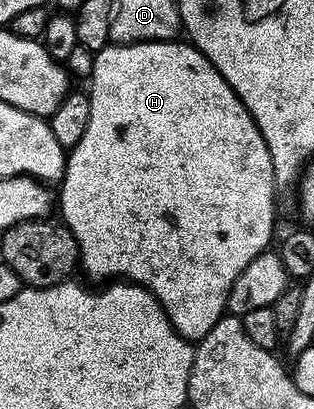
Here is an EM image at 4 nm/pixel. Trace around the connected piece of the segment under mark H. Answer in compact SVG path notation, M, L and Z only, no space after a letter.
M190 41L138 42L128 46L108 44L104 50L96 53L89 85L89 128L85 128L81 144L77 144L67 154L67 167L63 169L59 194L57 190L57 210L63 213L61 221L71 229L79 245L81 270L91 278L126 280L134 285L144 286L161 304L177 333L188 340L204 338L209 328L213 328L213 324L217 324L217 320L228 313L229 292L237 276L241 276L241 272L249 268L252 260L272 245L277 191L269 148L243 101L233 92L221 72L217 72L215 65Z

